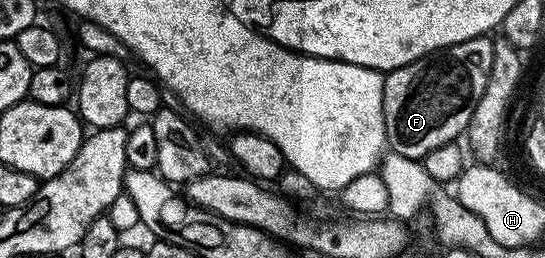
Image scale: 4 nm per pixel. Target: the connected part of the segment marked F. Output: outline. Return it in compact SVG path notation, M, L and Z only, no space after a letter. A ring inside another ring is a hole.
M488 36L467 39L458 45L426 57L415 59L398 69L390 69L384 74L383 115L385 116L385 140L388 148L399 155L407 155L407 159L421 161L435 147L443 147L447 143L457 141L468 130L469 120L475 111L475 103L483 95L487 87L487 79L491 71L493 58L493 42Z

